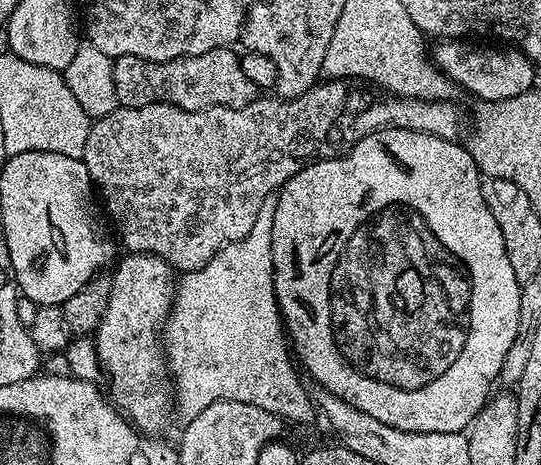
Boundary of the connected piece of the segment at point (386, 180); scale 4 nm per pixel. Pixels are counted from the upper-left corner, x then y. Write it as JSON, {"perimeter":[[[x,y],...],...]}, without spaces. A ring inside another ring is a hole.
{"perimeter":[[[380,129],[378,133],[367,135],[359,139],[348,153],[336,159],[317,159],[300,169],[296,175],[285,185],[282,185],[276,194],[277,206],[275,207],[275,219],[271,227],[271,255],[273,256],[273,290],[277,292],[277,307],[281,311],[281,319],[285,327],[288,340],[291,342],[292,352],[296,360],[301,360],[300,368],[310,373],[321,384],[320,388],[326,393],[335,395],[346,401],[351,407],[355,407],[363,415],[371,415],[371,419],[377,419],[379,423],[387,423],[396,429],[402,429],[408,433],[460,433],[468,430],[469,424],[477,418],[477,412],[484,407],[485,402],[491,396],[494,383],[500,375],[500,368],[507,358],[507,351],[515,343],[519,329],[519,303],[521,284],[515,279],[515,270],[511,268],[511,262],[507,259],[507,251],[503,247],[503,231],[499,231],[499,223],[495,223],[495,215],[491,215],[491,207],[481,194],[480,169],[477,168],[475,159],[471,159],[468,148],[457,141],[439,139],[435,135],[427,135],[419,131],[403,131],[402,129]]]}

